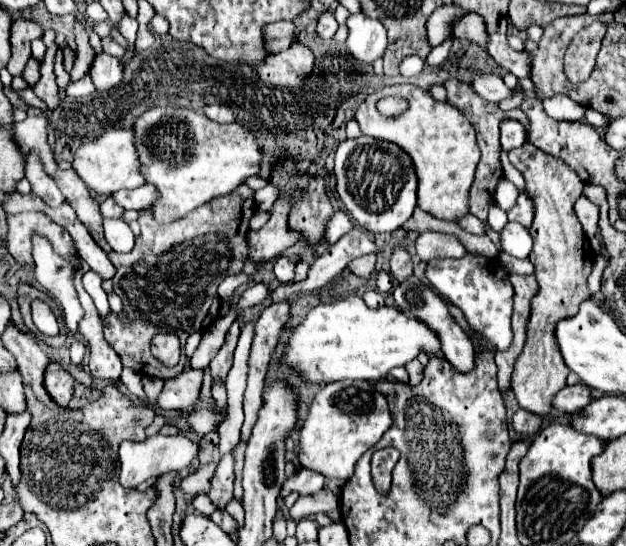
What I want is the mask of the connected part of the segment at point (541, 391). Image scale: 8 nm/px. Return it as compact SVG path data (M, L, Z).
M524 143L518 149L510 149L508 159L524 175L526 193L536 205L534 223L530 227L534 249L528 259L536 267L536 281L540 285L540 291L532 301L526 347L516 361L512 391L522 409L538 415L548 415L554 395L566 387L566 377L570 373L570 369L566 369L566 363L562 361L562 353L558 353L558 345L554 345L554 325L562 321L562 317L572 317L574 313L578 313L580 301L590 297L586 279L592 271L594 251L590 243L584 241L586 235L574 213L574 203L580 197L584 183L564 161L558 161L556 157L534 149L534 145L530 143Z

